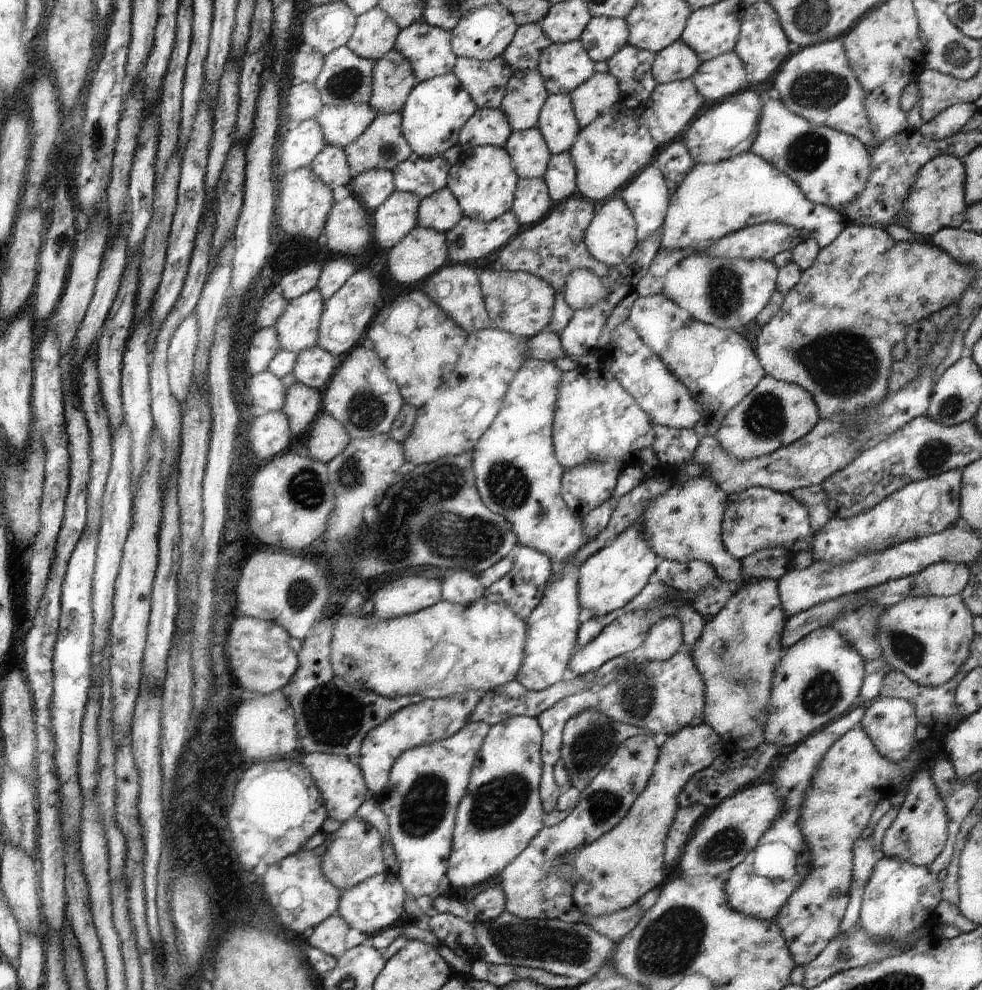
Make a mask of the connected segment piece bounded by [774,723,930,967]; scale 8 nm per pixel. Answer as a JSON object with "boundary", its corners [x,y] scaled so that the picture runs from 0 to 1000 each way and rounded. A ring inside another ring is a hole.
{"boundary":[[[874,730],[845,754],[840,764],[833,771],[832,777],[829,777],[824,795],[820,798],[820,805],[817,807],[814,824],[814,835],[826,865],[824,884],[817,888],[815,895],[801,907],[788,928],[794,936],[796,945],[800,951],[799,955],[803,958],[811,976],[820,977],[838,962],[847,948],[853,945],[854,935],[859,927],[866,907],[870,852],[878,845],[892,811],[898,807],[905,807],[908,803],[922,797],[924,789],[935,777],[939,752],[942,752],[945,756],[947,747],[934,749],[933,755],[927,759],[924,767],[915,773],[904,768],[892,758],[883,739]]]}

